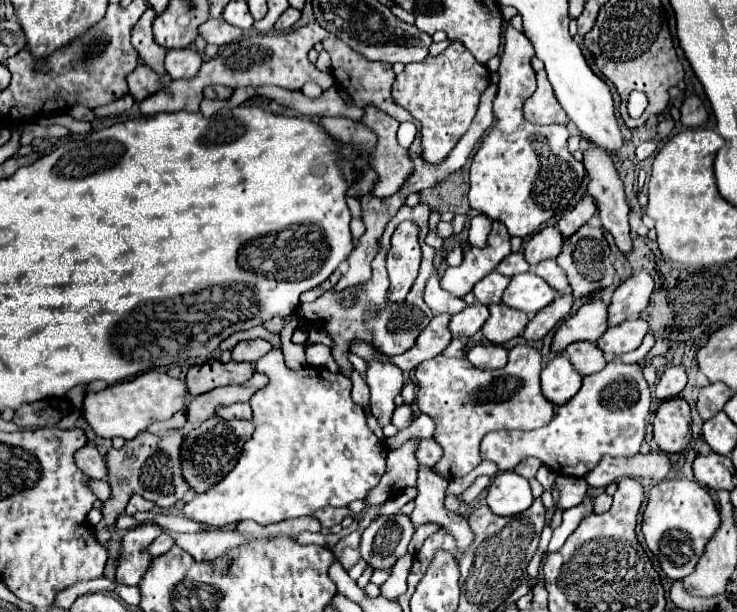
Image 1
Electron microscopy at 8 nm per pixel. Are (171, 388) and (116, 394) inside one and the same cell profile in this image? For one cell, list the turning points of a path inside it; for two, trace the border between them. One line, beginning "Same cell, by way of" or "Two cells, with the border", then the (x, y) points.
Same cell, by way of (144, 398)

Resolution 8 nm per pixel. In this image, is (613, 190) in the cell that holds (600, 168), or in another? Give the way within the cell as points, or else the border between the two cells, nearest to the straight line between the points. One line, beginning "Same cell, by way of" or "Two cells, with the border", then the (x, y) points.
Same cell, by way of (606, 179)

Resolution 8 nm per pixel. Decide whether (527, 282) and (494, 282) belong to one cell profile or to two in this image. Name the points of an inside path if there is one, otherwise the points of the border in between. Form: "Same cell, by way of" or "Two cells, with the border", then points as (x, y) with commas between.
Two cells, with the border (502, 302), (503, 293), (505, 292), (505, 289), (507, 289), (507, 287), (509, 286), (511, 278)

